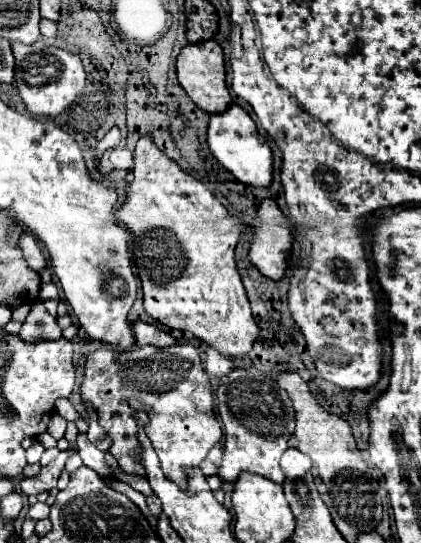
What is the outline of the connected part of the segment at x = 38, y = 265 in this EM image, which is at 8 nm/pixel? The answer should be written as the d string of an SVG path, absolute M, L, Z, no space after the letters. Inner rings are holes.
M23 232L23 234L21 234L21 240L19 240L19 246L21 246L21 250L23 250L23 256L25 256L27 264L29 264L33 270L41 272L41 270L47 266L47 260L45 260L45 256L43 256L43 252L41 252L41 248L39 248L39 244L37 244L37 240L35 240L33 234Z

